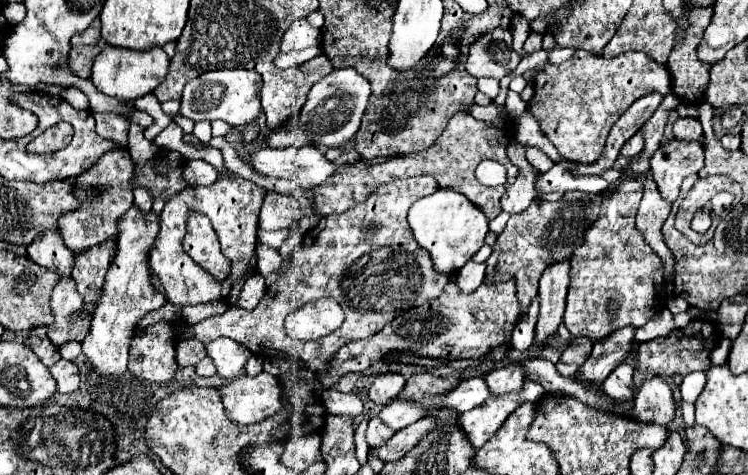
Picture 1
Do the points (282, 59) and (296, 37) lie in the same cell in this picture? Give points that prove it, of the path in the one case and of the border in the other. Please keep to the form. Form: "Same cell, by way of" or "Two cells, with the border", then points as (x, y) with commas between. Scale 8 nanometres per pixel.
Two cells, with the border (280, 51), (302, 51), (303, 49), (313, 47), (313, 45), (320, 44)

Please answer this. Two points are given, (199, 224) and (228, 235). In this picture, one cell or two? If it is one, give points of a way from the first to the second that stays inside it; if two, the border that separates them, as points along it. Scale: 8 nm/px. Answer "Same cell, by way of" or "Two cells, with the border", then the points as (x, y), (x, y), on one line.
Two cells, with the border (205, 215), (211, 220), (211, 225), (219, 238), (221, 253), (231, 262), (231, 272)

